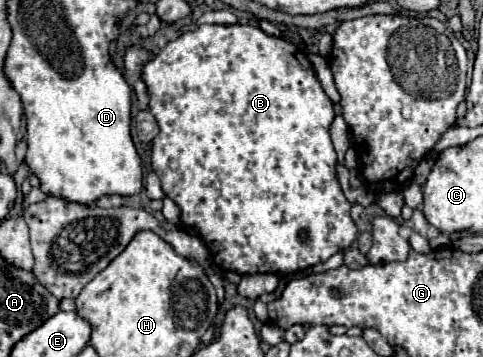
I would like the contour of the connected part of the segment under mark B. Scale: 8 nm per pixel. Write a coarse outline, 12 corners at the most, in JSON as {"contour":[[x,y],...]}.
{"contour":[[202,24],[142,74],[220,270],[358,238],[304,52]]}

